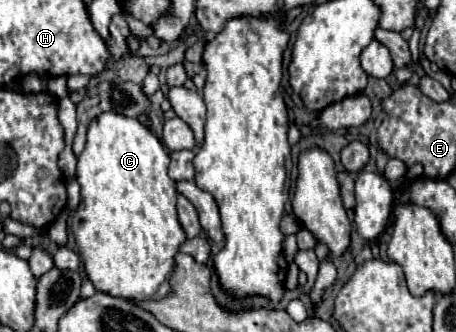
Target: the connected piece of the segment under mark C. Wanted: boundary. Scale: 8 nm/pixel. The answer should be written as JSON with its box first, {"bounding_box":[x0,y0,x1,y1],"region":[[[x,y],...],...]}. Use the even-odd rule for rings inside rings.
{"bounding_box":[72,113,186,299],"region":[[[100,113],[88,125],[86,147],[78,157],[76,179],[82,189],[82,201],[72,215],[72,233],[80,251],[84,271],[96,291],[122,299],[162,299],[170,291],[170,275],[174,271],[174,255],[186,241],[186,233],[178,225],[176,215],[176,183],[168,177],[168,155],[160,141],[132,117],[118,113]]]}

